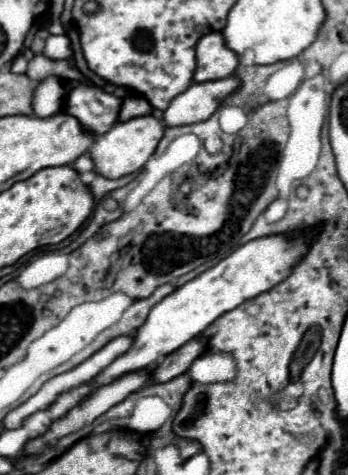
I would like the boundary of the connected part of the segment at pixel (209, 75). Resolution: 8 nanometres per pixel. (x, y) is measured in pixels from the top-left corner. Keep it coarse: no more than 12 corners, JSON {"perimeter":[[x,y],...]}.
{"perimeter":[[222,33],[196,43],[194,81],[230,77],[238,55]]}

